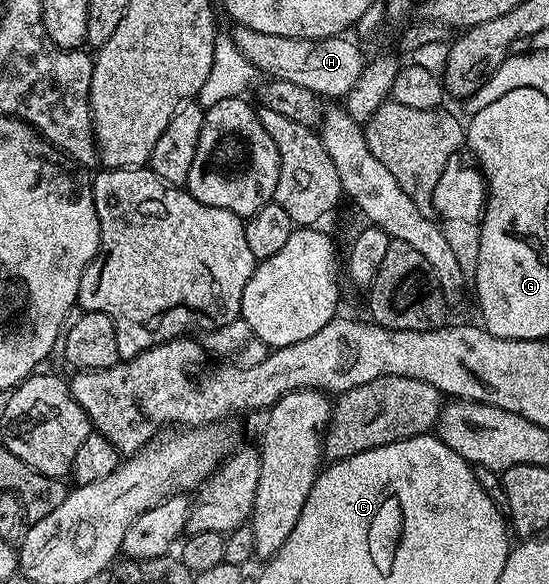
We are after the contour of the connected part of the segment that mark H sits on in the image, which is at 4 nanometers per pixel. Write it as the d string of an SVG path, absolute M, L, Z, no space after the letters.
M235 25L232 30L234 43L236 48L240 48L240 52L244 52L244 56L248 56L248 60L252 60L252 64L258 69L259 75L265 76L267 79L279 78L280 80L288 80L292 84L300 84L300 88L308 88L308 92L317 94L323 100L342 100L354 84L360 79L360 74L367 68L368 58L362 55L362 50L354 42L349 42L349 37L339 36L337 38L296 38L294 36L268 36L266 32L256 32L247 26Z

